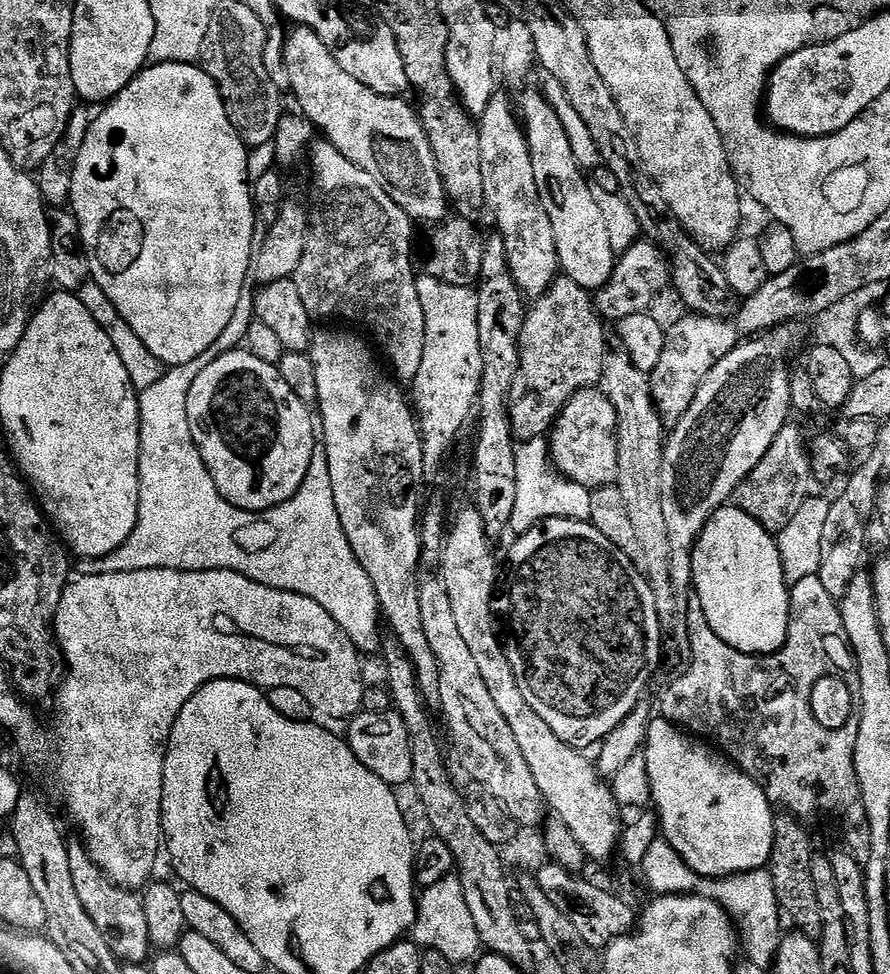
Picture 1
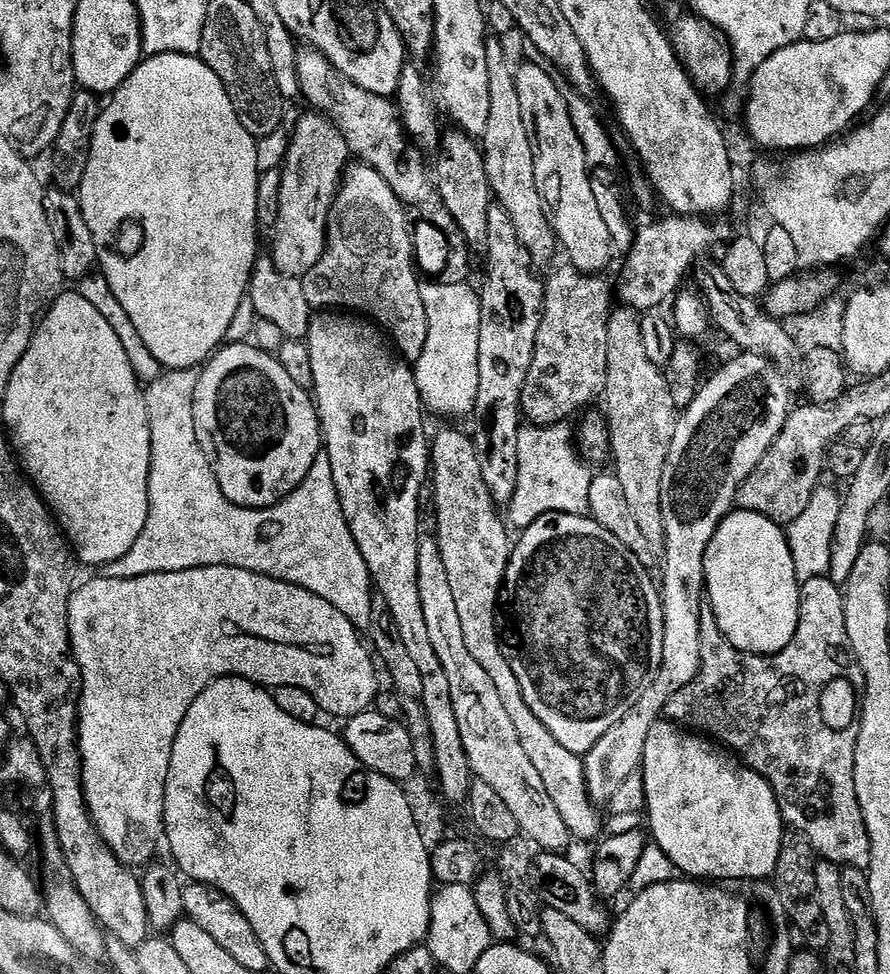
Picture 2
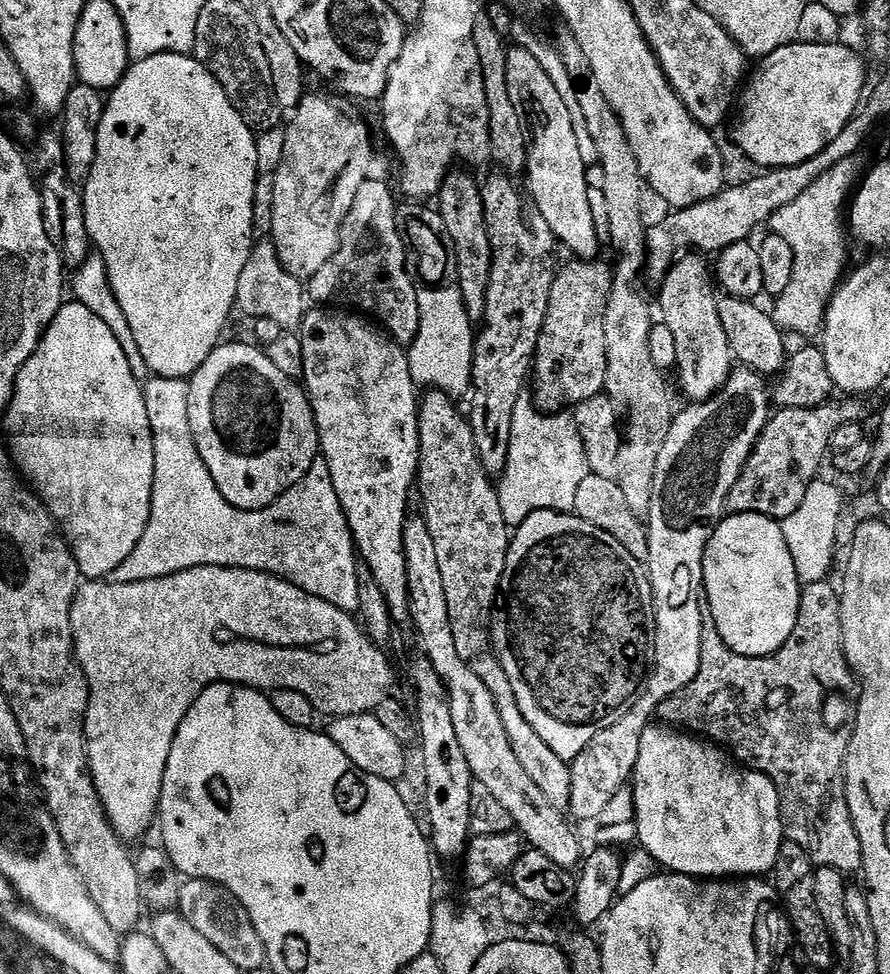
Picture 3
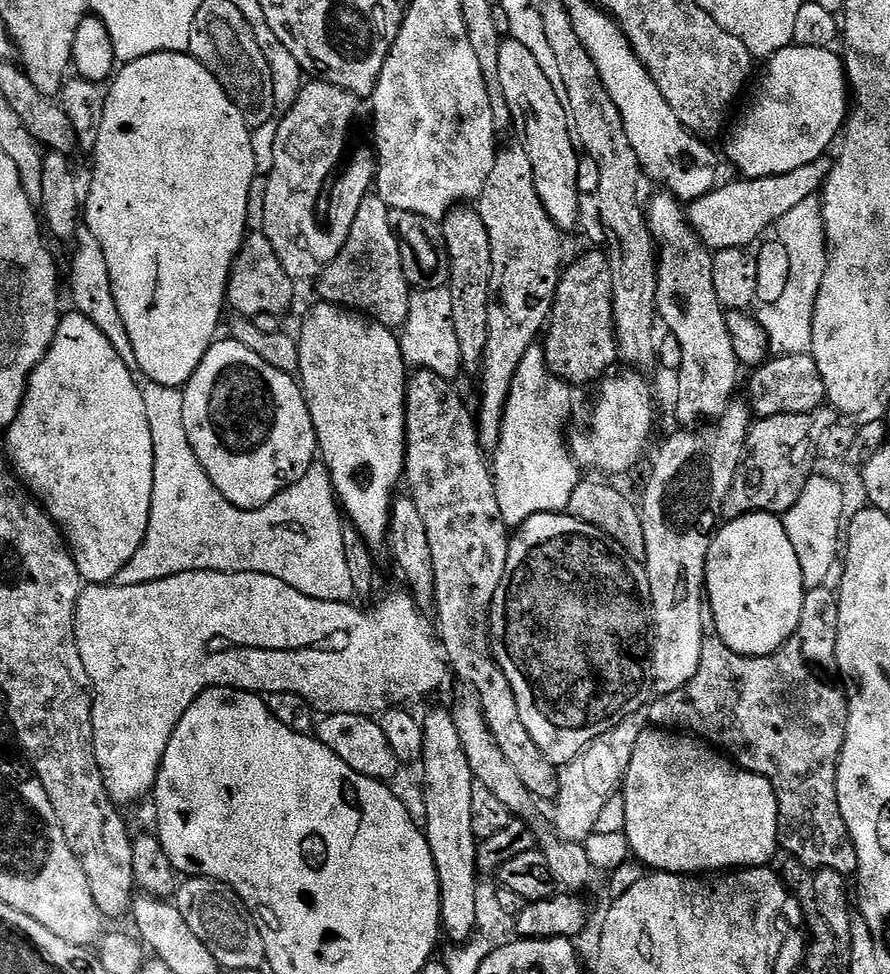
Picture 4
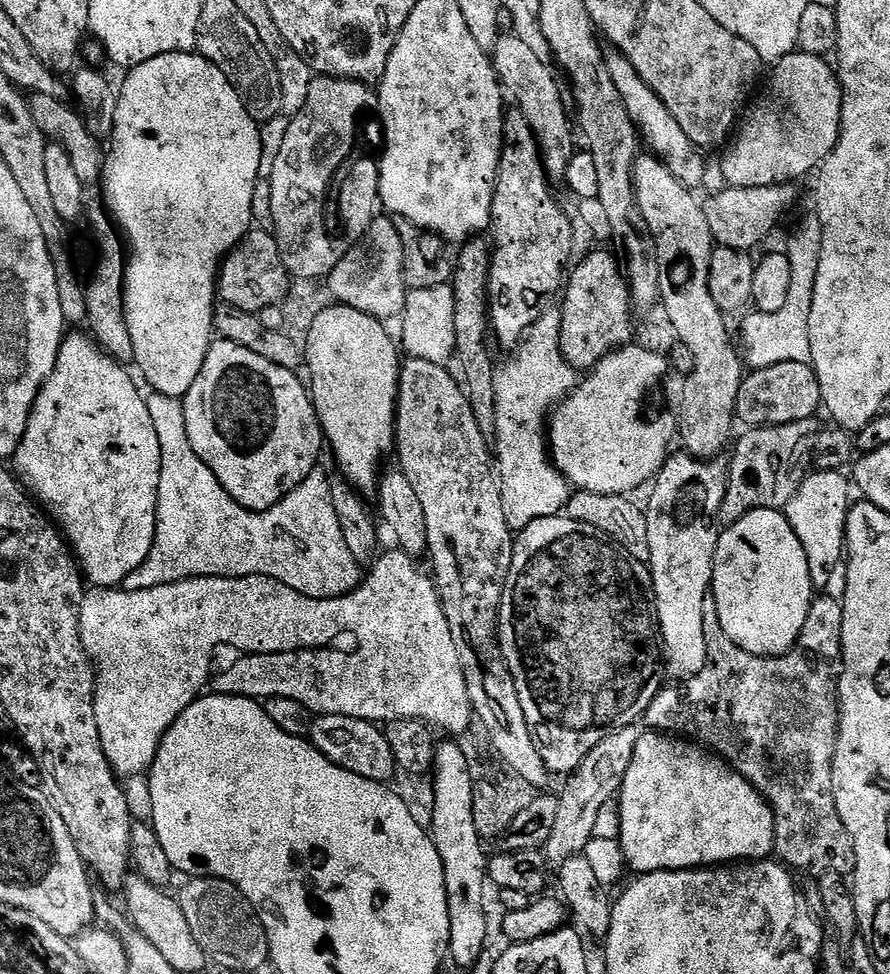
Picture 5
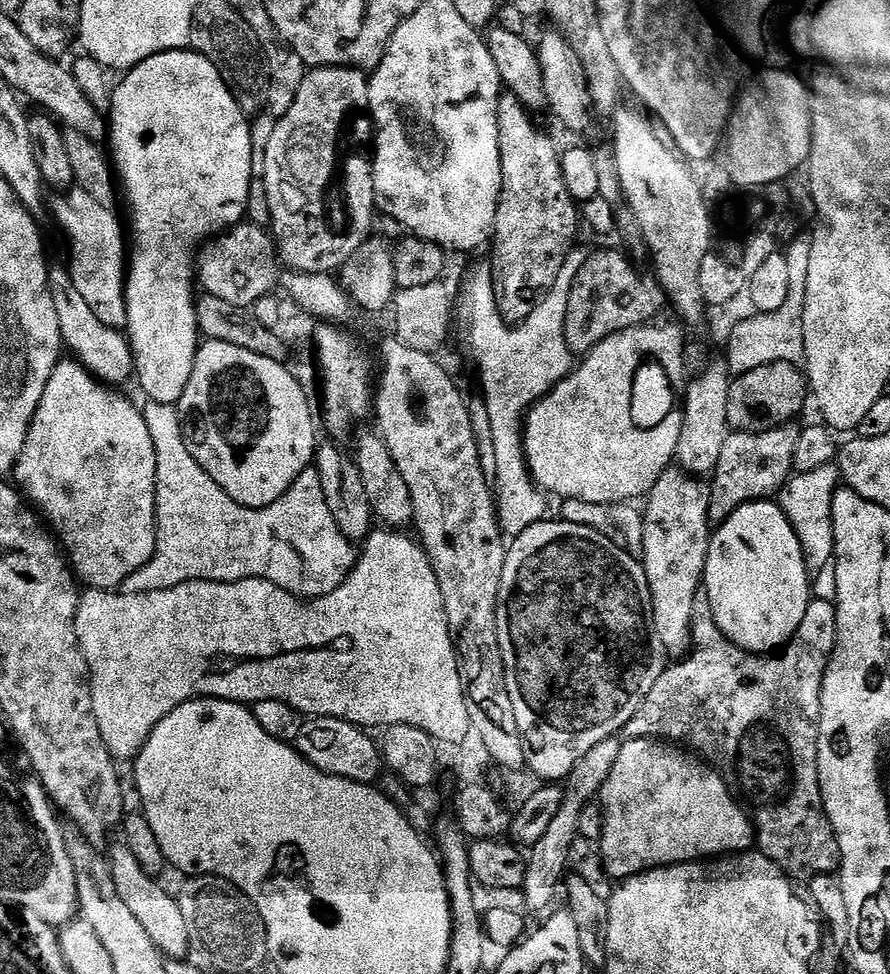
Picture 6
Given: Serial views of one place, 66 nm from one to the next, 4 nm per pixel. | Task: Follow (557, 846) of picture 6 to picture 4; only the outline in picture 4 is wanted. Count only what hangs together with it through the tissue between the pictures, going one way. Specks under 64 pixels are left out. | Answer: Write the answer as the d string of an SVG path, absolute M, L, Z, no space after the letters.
M628 719L613 724L606 734L589 742L584 751L559 769L552 824L556 827L553 828L555 835L560 839L584 842L596 830L602 806L606 806L606 802L621 791L624 775L630 766L630 754L634 754L634 742L642 731L641 725Z

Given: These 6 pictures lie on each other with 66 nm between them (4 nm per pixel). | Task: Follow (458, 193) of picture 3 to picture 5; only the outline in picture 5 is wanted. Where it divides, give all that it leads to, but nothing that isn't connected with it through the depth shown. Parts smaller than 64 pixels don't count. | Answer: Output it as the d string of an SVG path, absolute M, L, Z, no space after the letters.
M484 238L463 241L459 248L456 269L453 270L450 278L456 345L446 367L454 378L458 390L462 390L466 402L470 402L474 410L474 418L478 422L478 430L482 430L485 438L492 438L496 435L496 395L494 394L496 371L494 363L492 364L492 356L488 353L490 336L488 279L492 249L489 241Z

